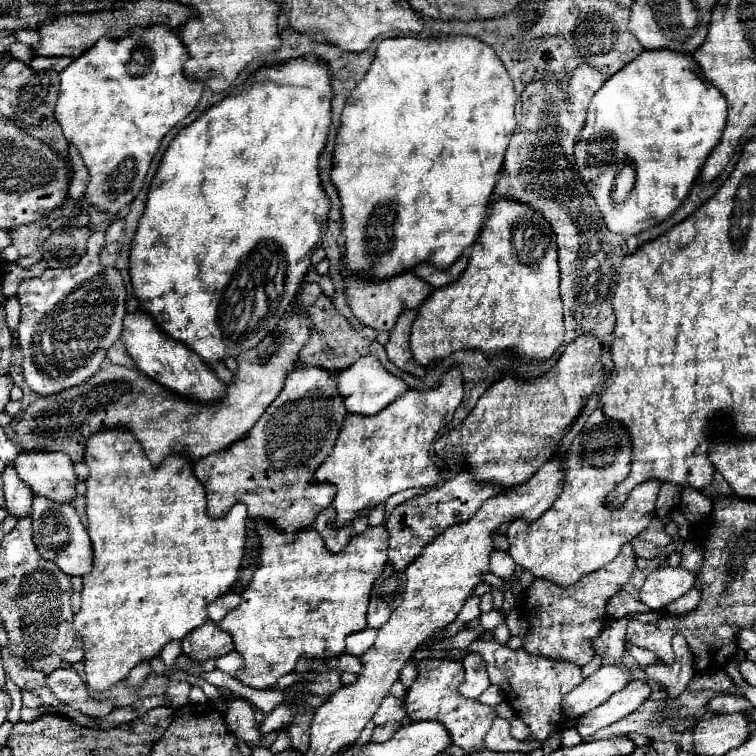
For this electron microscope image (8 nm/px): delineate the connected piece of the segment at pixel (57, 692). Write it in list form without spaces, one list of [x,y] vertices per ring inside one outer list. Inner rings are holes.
[[[55,669],[47,673],[45,685],[61,701],[61,705],[77,709],[83,715],[105,717],[115,709],[111,701],[97,701],[85,693],[85,683],[81,683],[81,677],[73,669]]]

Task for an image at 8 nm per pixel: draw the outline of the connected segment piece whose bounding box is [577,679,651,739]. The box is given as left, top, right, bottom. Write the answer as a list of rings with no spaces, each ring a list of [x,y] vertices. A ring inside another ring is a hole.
[[[637,679],[617,695],[611,695],[611,699],[605,701],[601,707],[595,707],[593,711],[589,711],[589,715],[583,715],[577,723],[577,731],[581,733],[583,739],[587,739],[595,731],[637,711],[647,699],[651,699],[651,689],[645,681]]]

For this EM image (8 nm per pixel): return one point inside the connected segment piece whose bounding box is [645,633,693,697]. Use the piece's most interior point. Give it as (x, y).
(677, 675)

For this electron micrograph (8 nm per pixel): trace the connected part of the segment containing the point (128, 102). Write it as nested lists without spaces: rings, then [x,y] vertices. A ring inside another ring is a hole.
[[[151,25],[133,27],[133,31],[125,33],[121,39],[99,39],[89,51],[85,51],[85,55],[79,55],[61,71],[55,119],[59,121],[67,141],[79,147],[89,169],[91,181],[85,191],[87,203],[93,203],[101,211],[119,213],[137,197],[161,139],[173,125],[183,121],[195,109],[205,89],[201,79],[189,79],[185,75],[183,67],[187,59],[189,51],[173,29]]]

